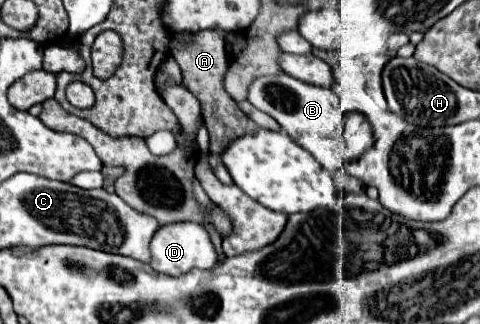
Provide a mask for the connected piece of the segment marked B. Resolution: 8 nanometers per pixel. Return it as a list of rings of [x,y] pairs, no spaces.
[[[283,73],[273,77],[259,77],[257,81],[253,81],[253,85],[249,87],[249,103],[279,121],[289,137],[297,145],[307,149],[321,163],[321,167],[331,173],[341,169],[345,161],[357,161],[357,157],[361,157],[373,145],[373,129],[369,127],[369,121],[363,113],[347,113],[343,125],[341,103],[335,97],[333,89],[315,87]]]

